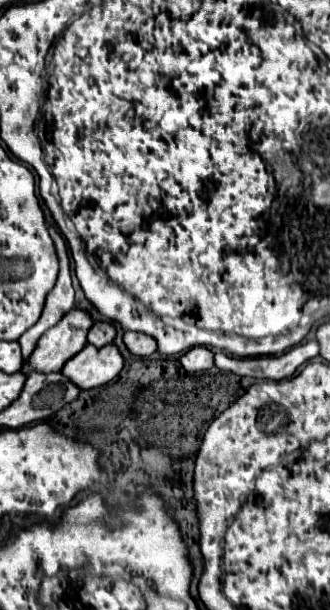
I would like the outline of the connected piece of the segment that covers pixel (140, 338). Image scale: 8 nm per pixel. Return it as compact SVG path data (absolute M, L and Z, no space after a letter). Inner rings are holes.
M124 332L122 340L124 340L126 348L136 356L150 356L156 352L156 342L154 342L154 338L148 338L148 334Z

